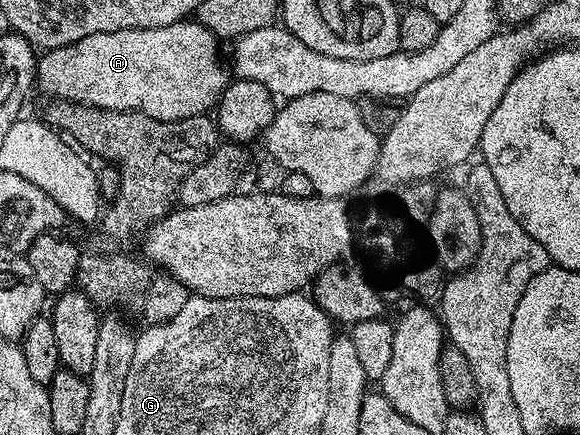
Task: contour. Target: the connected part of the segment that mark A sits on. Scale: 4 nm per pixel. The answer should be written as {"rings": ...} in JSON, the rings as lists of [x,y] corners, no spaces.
{"rings":[[[184,20],[177,24],[165,24],[165,28],[133,28],[132,30],[122,30],[121,32],[101,32],[97,36],[85,36],[73,44],[65,44],[56,50],[40,53],[38,55],[38,58],[40,57],[39,66],[37,58],[37,65],[34,67],[35,81],[38,89],[41,88],[45,93],[51,94],[47,96],[55,100],[73,102],[81,106],[96,106],[106,110],[136,110],[145,116],[153,116],[153,120],[172,122],[173,120],[181,120],[189,116],[207,114],[218,107],[219,100],[223,97],[223,92],[229,85],[229,70],[228,67],[227,70],[223,67],[223,62],[219,59],[218,45],[220,43],[217,41],[215,33],[194,20]]]}

